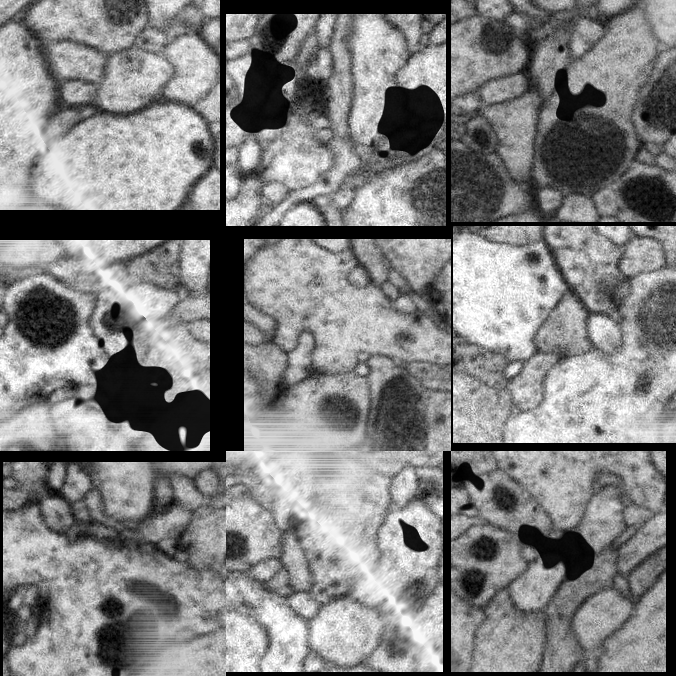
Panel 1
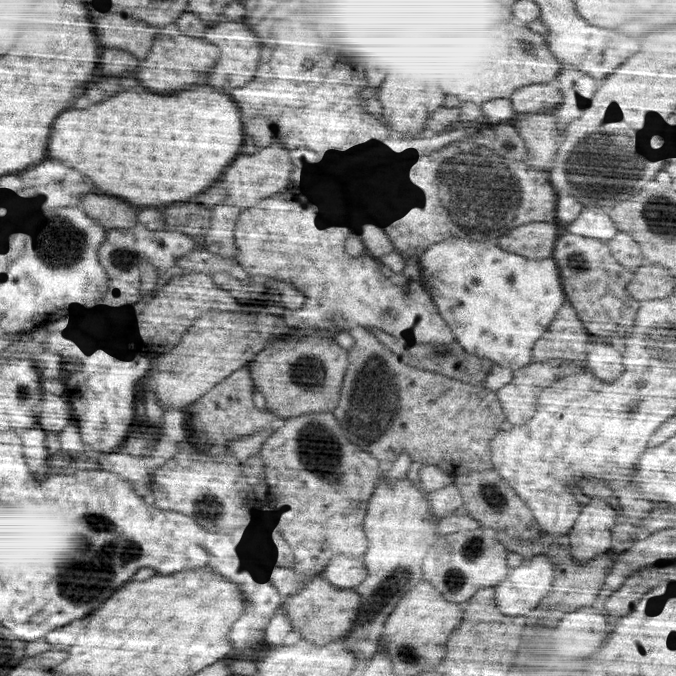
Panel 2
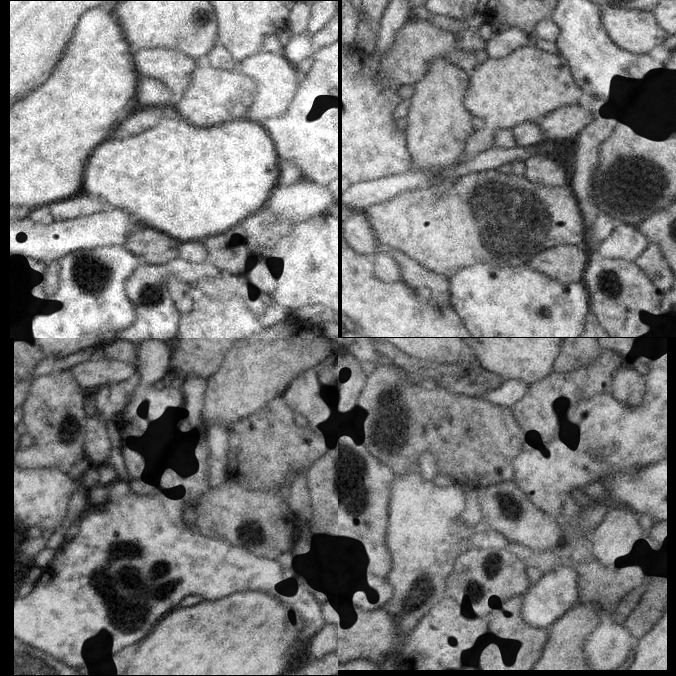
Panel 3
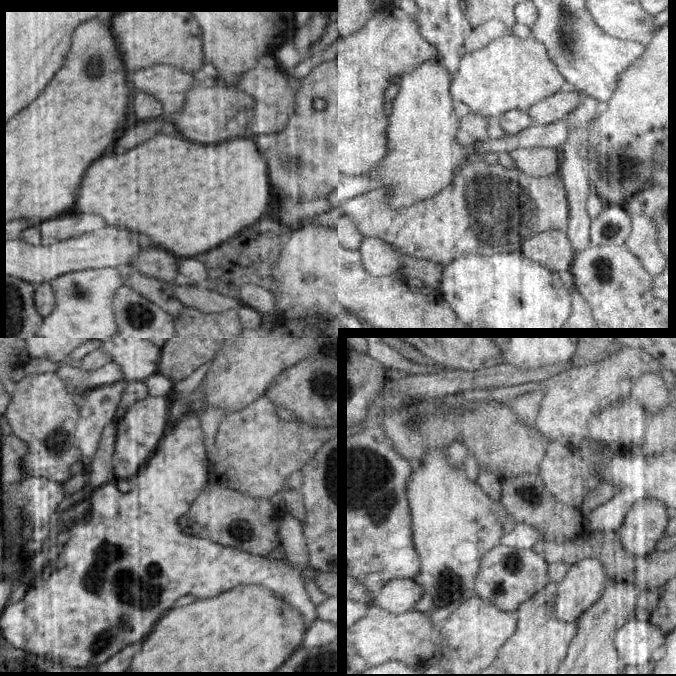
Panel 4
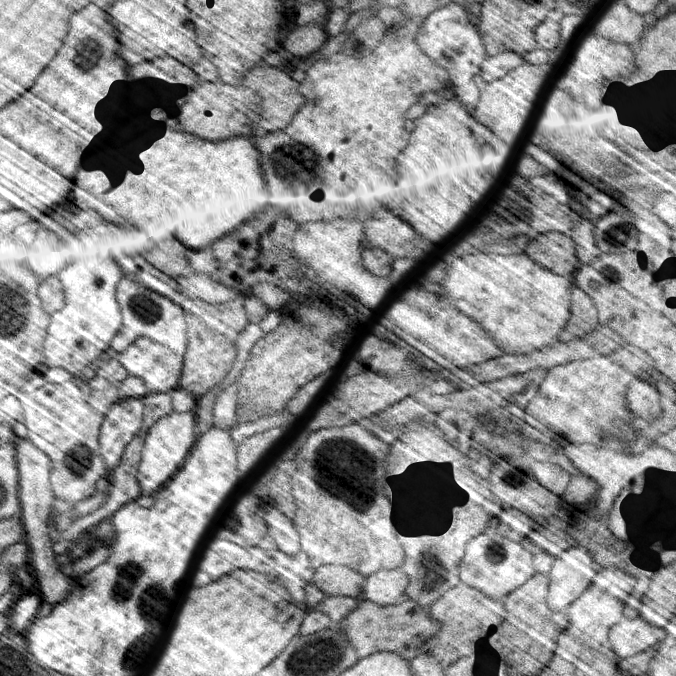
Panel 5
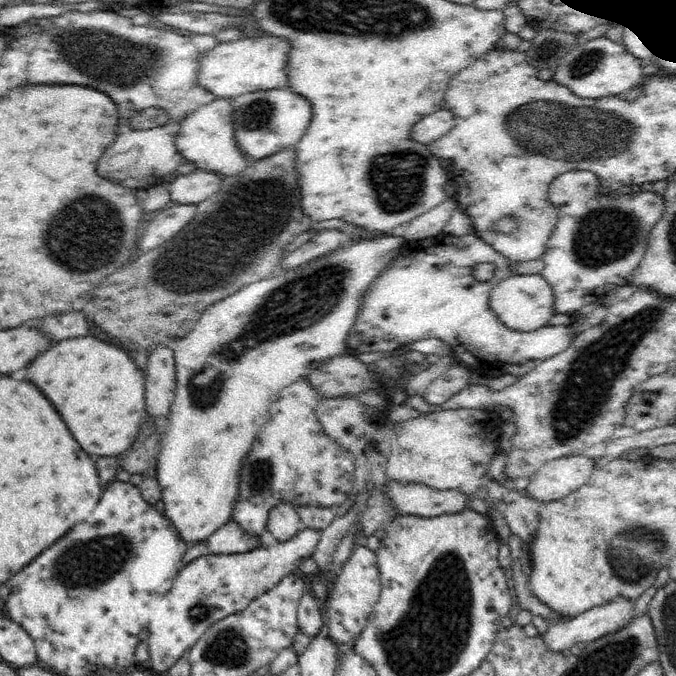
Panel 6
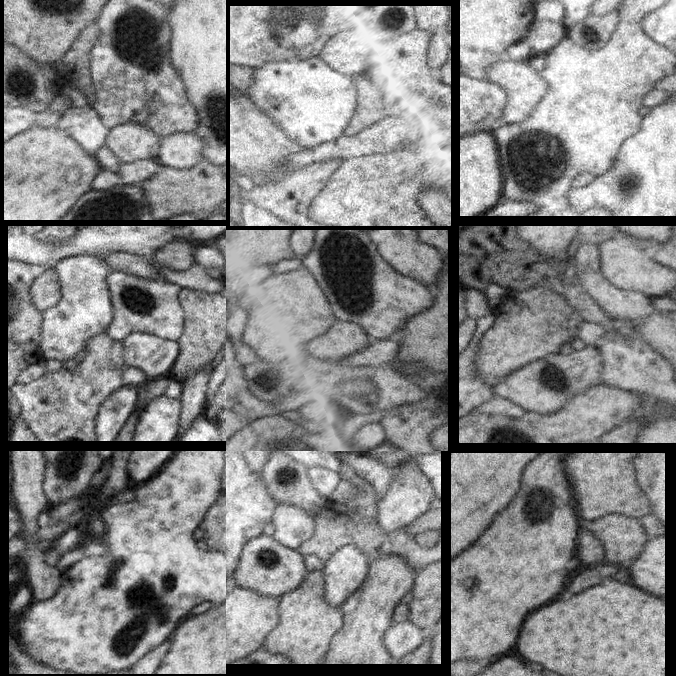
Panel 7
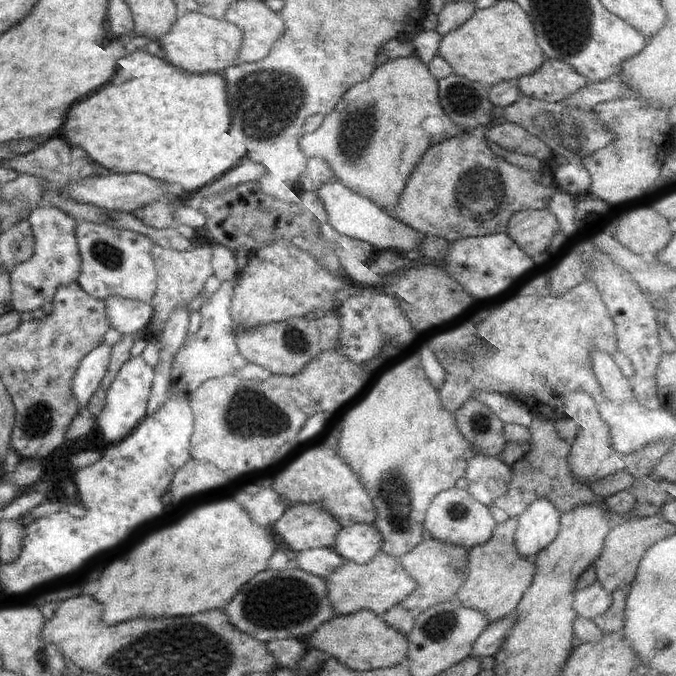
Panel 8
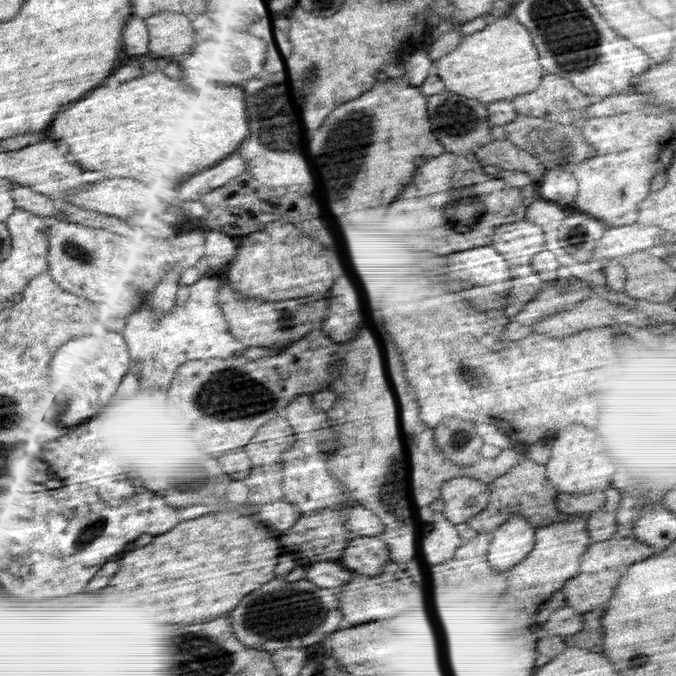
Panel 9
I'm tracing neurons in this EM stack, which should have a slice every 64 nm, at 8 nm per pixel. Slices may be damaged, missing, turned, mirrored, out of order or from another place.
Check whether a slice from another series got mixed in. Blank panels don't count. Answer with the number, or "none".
6

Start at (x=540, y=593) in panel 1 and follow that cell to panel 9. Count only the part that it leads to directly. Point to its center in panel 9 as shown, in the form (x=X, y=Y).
(x=511, y=544)

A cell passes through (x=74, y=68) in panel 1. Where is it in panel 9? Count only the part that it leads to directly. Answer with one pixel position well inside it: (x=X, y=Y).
(x=172, y=35)

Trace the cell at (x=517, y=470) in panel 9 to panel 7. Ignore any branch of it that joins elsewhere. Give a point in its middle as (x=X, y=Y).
(x=355, y=522)

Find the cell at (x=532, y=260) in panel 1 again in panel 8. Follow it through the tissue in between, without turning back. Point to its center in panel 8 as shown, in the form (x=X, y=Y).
(x=496, y=271)

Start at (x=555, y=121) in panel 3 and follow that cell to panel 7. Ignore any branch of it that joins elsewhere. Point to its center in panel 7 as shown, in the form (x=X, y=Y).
(x=345, y=339)

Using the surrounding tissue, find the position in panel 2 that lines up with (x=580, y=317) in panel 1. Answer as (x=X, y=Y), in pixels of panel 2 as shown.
(x=579, y=335)

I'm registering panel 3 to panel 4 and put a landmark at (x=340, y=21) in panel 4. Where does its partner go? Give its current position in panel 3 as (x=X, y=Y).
(x=360, y=30)

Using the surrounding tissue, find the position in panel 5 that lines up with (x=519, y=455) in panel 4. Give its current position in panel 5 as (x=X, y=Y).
(x=507, y=449)

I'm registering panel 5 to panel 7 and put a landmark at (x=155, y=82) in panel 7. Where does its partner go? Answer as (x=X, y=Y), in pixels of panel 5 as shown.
(x=363, y=519)

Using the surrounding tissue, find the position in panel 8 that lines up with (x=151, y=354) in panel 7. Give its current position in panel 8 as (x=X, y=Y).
(x=124, y=313)

